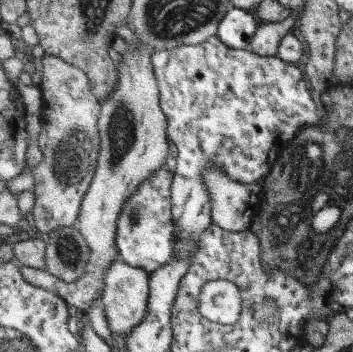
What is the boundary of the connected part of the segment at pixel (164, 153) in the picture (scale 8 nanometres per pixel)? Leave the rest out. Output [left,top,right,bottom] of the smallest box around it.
[21,39,169,312]

